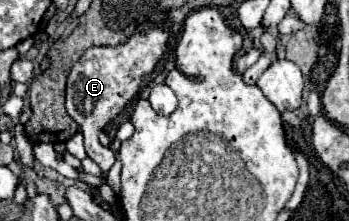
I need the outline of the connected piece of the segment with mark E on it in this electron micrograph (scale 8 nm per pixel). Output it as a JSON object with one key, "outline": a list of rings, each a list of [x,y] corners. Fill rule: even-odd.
{"outline":[[[154,28],[146,34],[134,34],[128,42],[112,48],[90,46],[68,74],[66,112],[70,114],[72,120],[76,120],[80,132],[84,134],[84,146],[88,158],[92,158],[104,174],[112,168],[116,154],[98,142],[98,134],[114,116],[120,114],[120,110],[128,104],[128,100],[134,94],[138,94],[142,78],[154,70],[154,66],[166,52],[166,42],[168,42],[168,30]]]}

